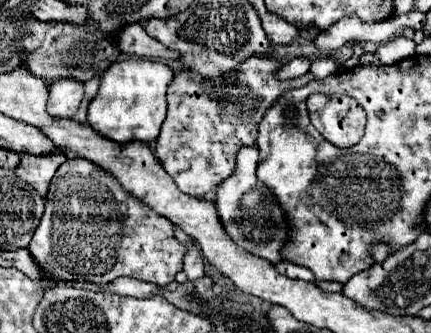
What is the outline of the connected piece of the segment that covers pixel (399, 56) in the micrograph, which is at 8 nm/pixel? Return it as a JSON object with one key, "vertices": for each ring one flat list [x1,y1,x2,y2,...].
{"vertices":[[403,35,379,45,379,49,375,51,375,57,383,63,383,65,393,65,393,63,399,63,407,57,415,55,415,41,411,39,405,39]]}

